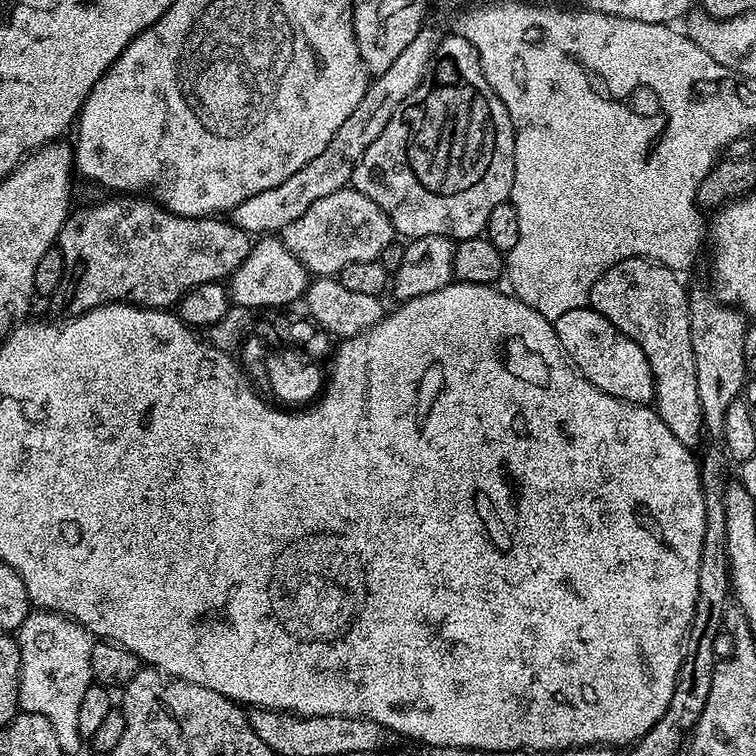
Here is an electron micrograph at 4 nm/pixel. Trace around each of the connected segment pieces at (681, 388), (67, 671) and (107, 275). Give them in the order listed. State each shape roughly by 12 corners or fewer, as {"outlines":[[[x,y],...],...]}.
{"outlines":[[[620,260],[590,306],[642,350],[654,410],[699,449],[689,289]],[[63,612],[18,629],[20,706],[66,754],[94,683],[94,637]],[[132,194],[60,231],[65,313],[167,309],[252,249]]]}

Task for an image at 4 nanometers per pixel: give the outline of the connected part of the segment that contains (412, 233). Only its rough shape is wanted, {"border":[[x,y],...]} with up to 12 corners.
{"border":[[462,35],[351,187],[401,237],[484,232],[514,126]]}

